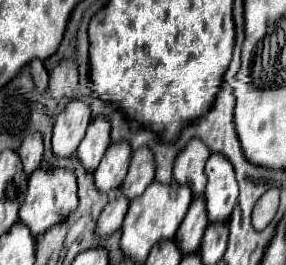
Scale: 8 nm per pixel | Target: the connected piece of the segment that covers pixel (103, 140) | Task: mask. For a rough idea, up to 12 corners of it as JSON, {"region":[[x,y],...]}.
{"region":[[109,121],[91,125],[77,149],[85,171],[97,169],[109,147]]}

